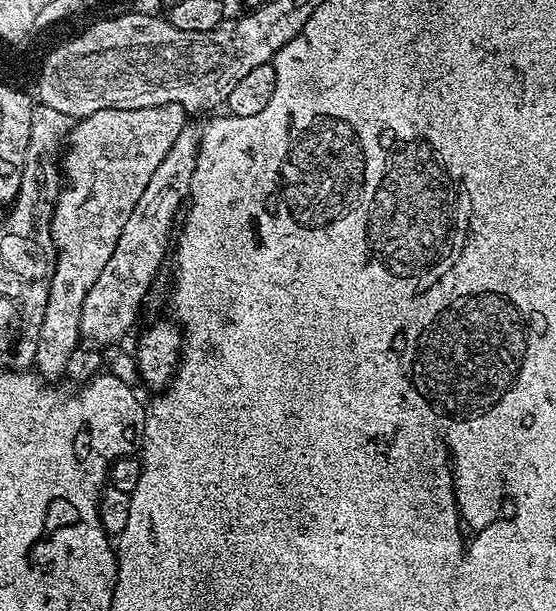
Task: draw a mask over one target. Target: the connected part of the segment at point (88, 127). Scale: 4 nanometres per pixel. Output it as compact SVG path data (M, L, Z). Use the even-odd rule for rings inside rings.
M163 104L157 108L111 108L98 110L98 114L81 116L73 123L70 143L62 156L62 172L67 187L56 200L56 209L52 215L52 241L56 247L56 269L52 275L50 294L46 302L46 314L38 330L35 371L49 382L59 381L65 375L67 362L76 348L81 347L79 319L82 318L82 304L91 286L101 276L110 254L117 245L118 236L126 218L133 213L142 190L149 185L154 170L169 153L174 140L186 125L186 113L177 104Z

